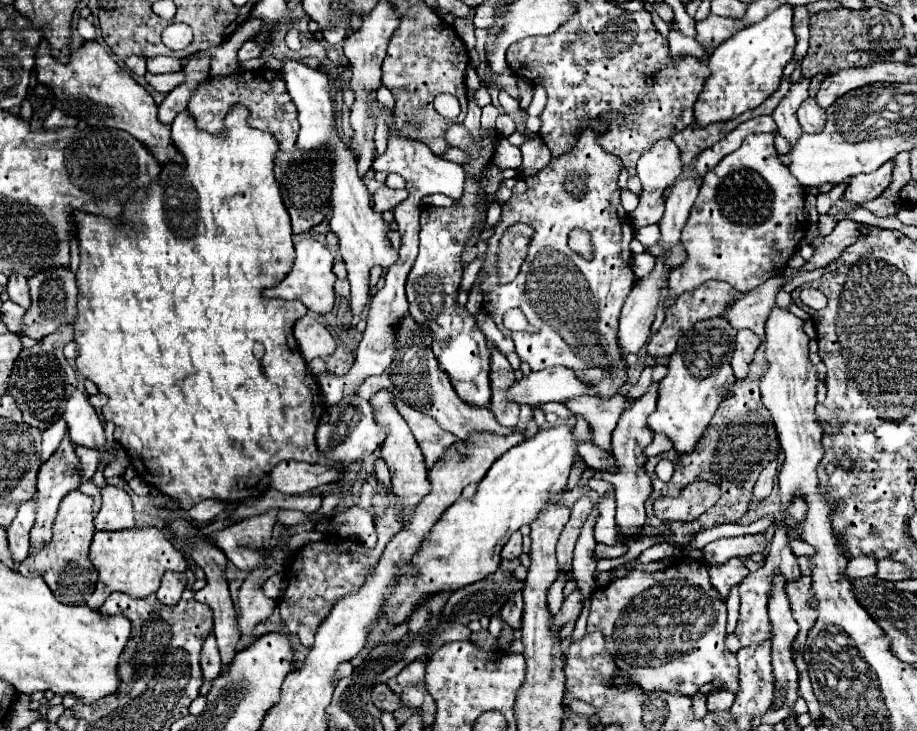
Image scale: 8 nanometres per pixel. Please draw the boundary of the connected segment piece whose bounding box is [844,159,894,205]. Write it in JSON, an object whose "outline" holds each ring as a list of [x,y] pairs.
{"outline":[[[894,159],[886,161],[880,169],[872,171],[870,175],[860,173],[850,179],[850,185],[844,193],[844,199],[852,205],[862,205],[870,199],[876,199],[892,181],[892,169],[894,169]]]}

